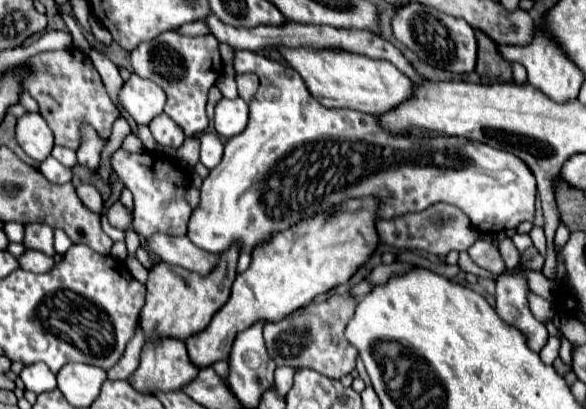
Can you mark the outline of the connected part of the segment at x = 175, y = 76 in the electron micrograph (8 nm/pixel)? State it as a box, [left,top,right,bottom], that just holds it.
[131,33,223,137]

